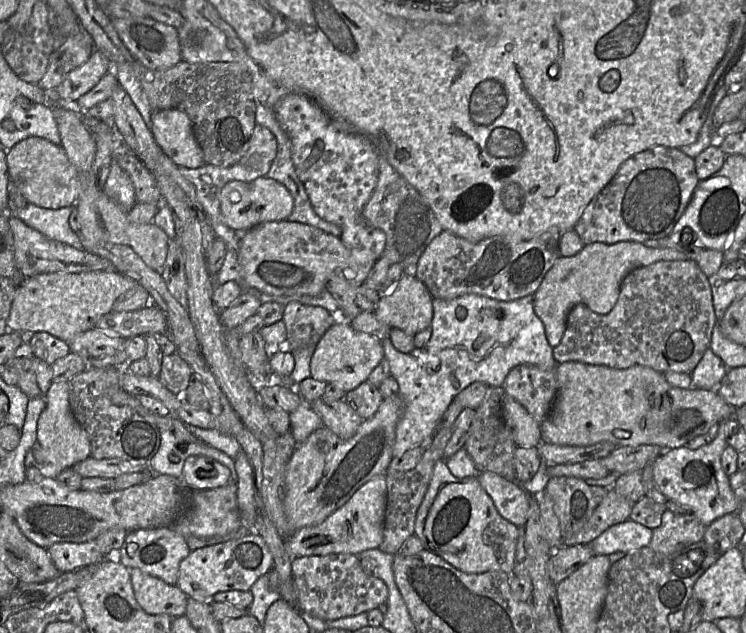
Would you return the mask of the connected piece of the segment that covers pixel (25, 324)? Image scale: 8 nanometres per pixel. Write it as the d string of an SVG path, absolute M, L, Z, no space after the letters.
M117 271L55 272L27 278L18 286L7 320L7 329L27 335L46 332L70 343L76 336L91 329L104 315L112 312L117 298L137 284L138 282L133 278Z

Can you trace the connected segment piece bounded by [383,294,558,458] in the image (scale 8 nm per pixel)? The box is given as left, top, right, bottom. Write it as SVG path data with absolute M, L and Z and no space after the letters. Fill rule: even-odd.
M467 294L452 300L433 299L433 318L430 324L432 335L424 347L403 353L395 349L388 338L384 339L383 347L390 376L398 384L398 396L403 406L396 426L392 458L424 443L427 447L451 401L473 382L482 382L488 387L502 386L509 371L521 364L537 366L543 370L555 369L558 363L547 340L544 324L534 312L533 298L533 295L528 295L513 301L499 301Z

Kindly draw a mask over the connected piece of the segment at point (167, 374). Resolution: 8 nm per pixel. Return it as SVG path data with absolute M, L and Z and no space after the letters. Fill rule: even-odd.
M174 352L162 357L158 379L172 393L183 395L189 385L192 373L189 364Z

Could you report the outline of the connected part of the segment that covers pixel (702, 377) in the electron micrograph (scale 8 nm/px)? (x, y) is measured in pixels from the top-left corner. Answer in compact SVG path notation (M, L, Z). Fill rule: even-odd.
M708 348L696 368L691 373L691 388L717 391L717 387L727 374L728 368Z

